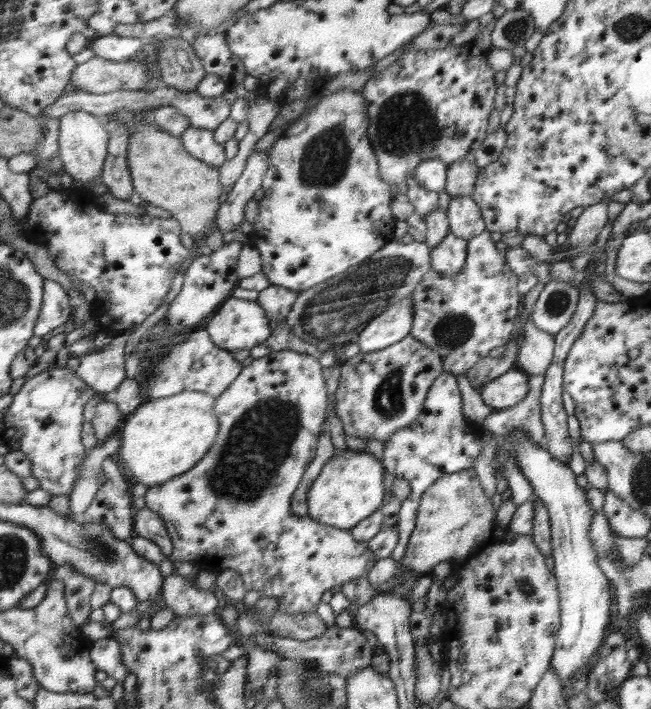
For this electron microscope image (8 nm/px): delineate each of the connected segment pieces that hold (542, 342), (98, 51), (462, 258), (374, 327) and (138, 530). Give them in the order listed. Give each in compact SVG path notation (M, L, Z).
M528 318L522 328L522 338L517 354L518 366L530 378L536 375L545 376L552 362L554 348L555 336L544 330L538 330Z
M118 35L98 36L88 43L88 47L96 57L106 60L126 61L132 55L142 49L143 42L134 37L123 37Z
M451 233L430 254L431 268L444 277L459 275L466 260L467 240Z
M412 296L388 306L382 314L370 321L355 339L360 352L382 351L410 335L415 318Z
M147 507L135 511L133 515L133 530L135 536L151 540L160 547L165 558L170 558L172 541L160 513L149 510Z

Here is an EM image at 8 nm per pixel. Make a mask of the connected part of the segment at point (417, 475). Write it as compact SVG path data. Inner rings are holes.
M444 372L435 380L431 392L424 403L424 412L416 418L410 427L402 428L383 444L383 467L395 479L404 479L411 487L410 495L401 502L399 511L398 543L392 551L391 560L397 563L398 585L392 586L388 592L408 601L414 584L426 573L414 571L403 563L406 559L407 547L410 545L412 531L418 526L421 499L432 483L446 475L468 470L474 467L476 458L481 453L480 437L485 434L483 426L469 422L462 413L462 396L456 377Z

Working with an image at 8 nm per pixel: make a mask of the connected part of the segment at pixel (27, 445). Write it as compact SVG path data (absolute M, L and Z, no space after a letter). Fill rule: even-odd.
M54 364L46 371L38 373L25 382L14 401L4 413L5 443L12 451L22 451L29 455L34 464L34 477L40 482L40 488L55 496L71 496L75 484L80 482L83 461L87 460L87 448L82 444L84 430L84 412L88 400L94 400L100 391L88 386L88 382L80 378L77 370Z

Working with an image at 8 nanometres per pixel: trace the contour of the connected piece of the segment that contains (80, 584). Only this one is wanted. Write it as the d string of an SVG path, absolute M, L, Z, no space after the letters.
M56 567L56 578L66 581L66 596L69 611L75 623L79 626L88 624L88 618L93 608L90 606L90 598L96 582L85 575L74 573L73 567Z

